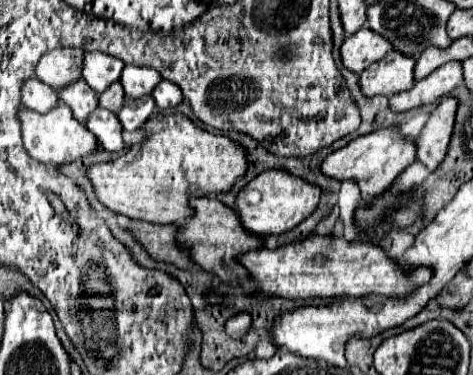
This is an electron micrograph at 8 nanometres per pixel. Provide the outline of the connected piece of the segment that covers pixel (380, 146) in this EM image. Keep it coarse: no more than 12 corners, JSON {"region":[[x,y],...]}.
{"region":[[398,127],[350,141],[320,171],[370,205],[414,161]]}

